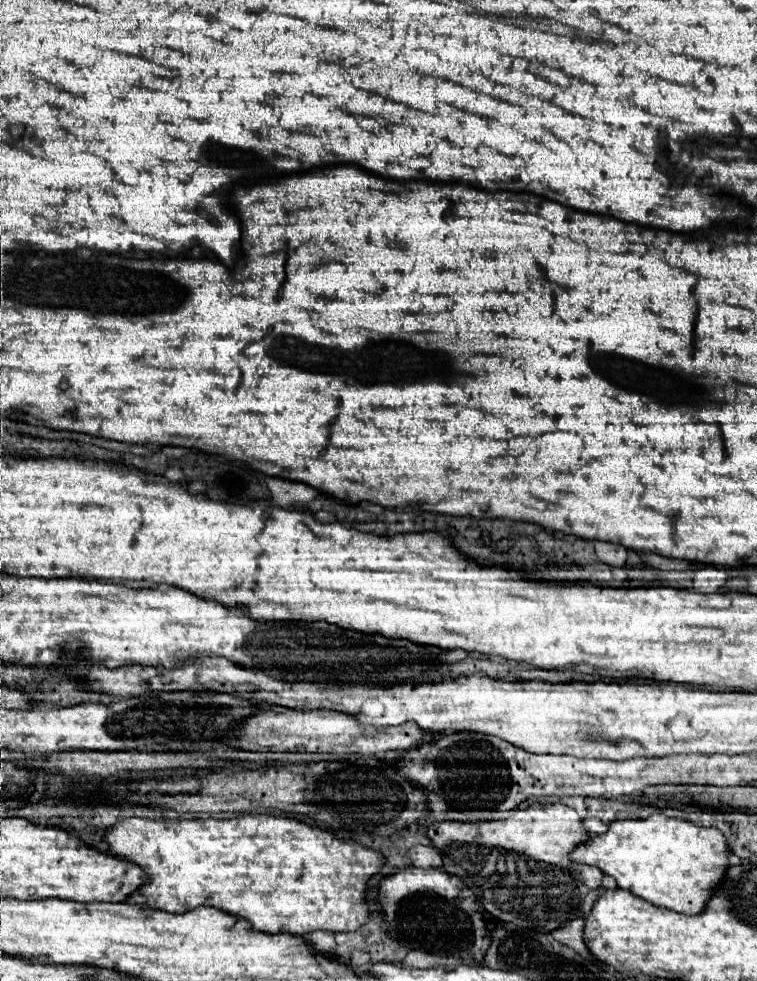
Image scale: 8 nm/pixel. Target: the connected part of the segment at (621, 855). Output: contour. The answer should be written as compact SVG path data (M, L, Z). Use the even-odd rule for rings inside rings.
M656 812L646 820L616 820L610 824L606 834L592 836L586 844L578 846L570 854L570 858L580 864L598 866L604 874L612 876L620 888L630 890L632 894L656 906L662 906L680 914L700 914L702 910L706 910L706 902L710 900L710 896L714 894L714 890L718 888L718 884L722 882L730 866L728 856L730 856L730 848L720 830L698 828L686 820L666 818L666 814L662 812Z

